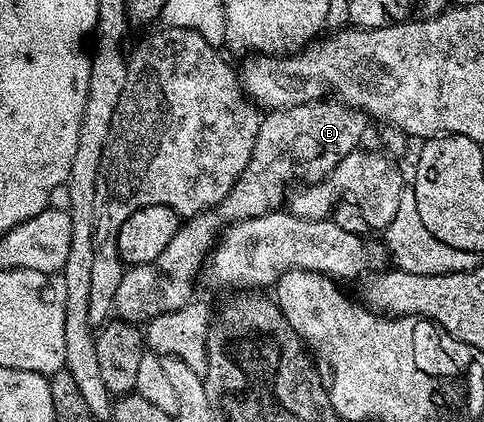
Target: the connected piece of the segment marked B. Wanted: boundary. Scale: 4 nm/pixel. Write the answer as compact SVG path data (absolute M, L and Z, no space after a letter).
M325 99L285 109L265 112L260 118L258 139L246 171L234 183L230 195L207 213L187 218L178 235L164 245L155 263L125 268L118 295L114 295L114 313L121 321L147 323L159 313L180 309L193 300L192 277L201 276L222 230L238 221L254 219L279 210L289 196L288 184L297 177L300 183L322 181L346 159L361 148L364 132L370 124L361 109L342 101Z

